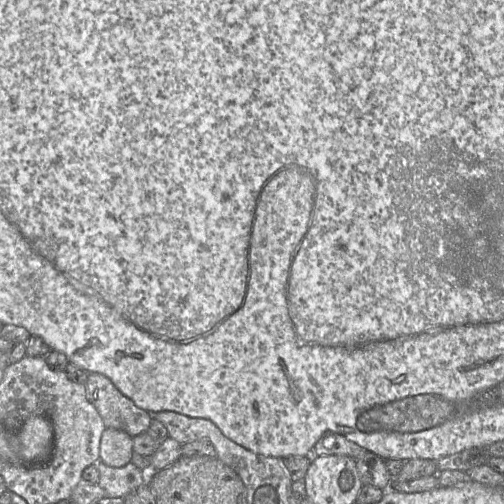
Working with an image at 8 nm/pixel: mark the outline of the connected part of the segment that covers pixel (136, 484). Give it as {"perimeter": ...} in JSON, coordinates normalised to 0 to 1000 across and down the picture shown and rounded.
{"perimeter":[[[194,915],[192,925],[198,938],[194,960],[214,988],[246,988],[292,958],[294,938],[266,919],[258,917],[246,927],[224,929]]]}

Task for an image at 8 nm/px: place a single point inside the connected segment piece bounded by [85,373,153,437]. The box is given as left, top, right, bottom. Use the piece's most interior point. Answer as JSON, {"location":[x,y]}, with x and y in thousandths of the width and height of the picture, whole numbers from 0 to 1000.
{"location":[234,817]}

